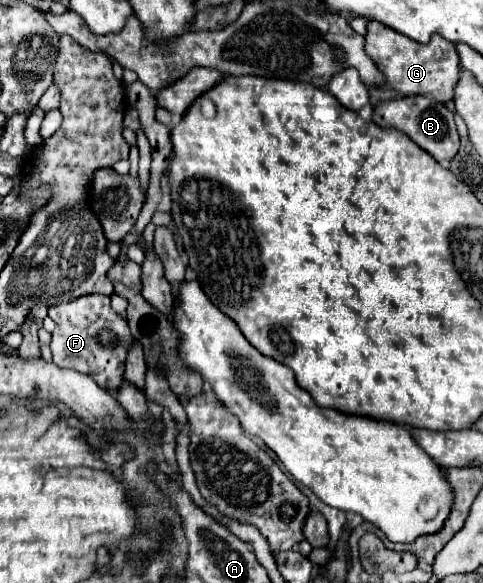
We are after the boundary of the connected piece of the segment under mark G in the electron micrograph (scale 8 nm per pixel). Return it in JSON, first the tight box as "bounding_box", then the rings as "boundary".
{"bounding_box":[366,22,460,104],"boundary":[[[368,22],[366,54],[386,76],[386,82],[394,90],[402,92],[404,96],[432,94],[432,98],[442,104],[454,98],[454,86],[460,80],[460,56],[456,52],[454,42],[448,42],[446,38],[440,38],[440,36],[432,36],[428,44],[420,44],[420,42],[412,42],[412,38],[380,22]]]}

